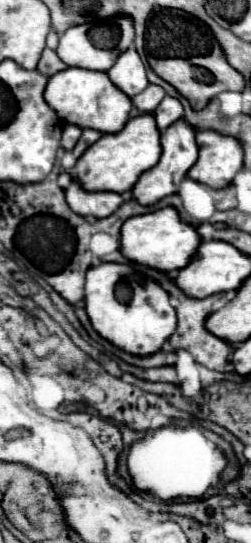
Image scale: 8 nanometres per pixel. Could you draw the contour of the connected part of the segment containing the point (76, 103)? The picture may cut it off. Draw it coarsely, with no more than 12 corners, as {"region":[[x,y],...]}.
{"region":[[67,67],[45,101],[61,121],[119,133],[131,99],[107,73]]}

